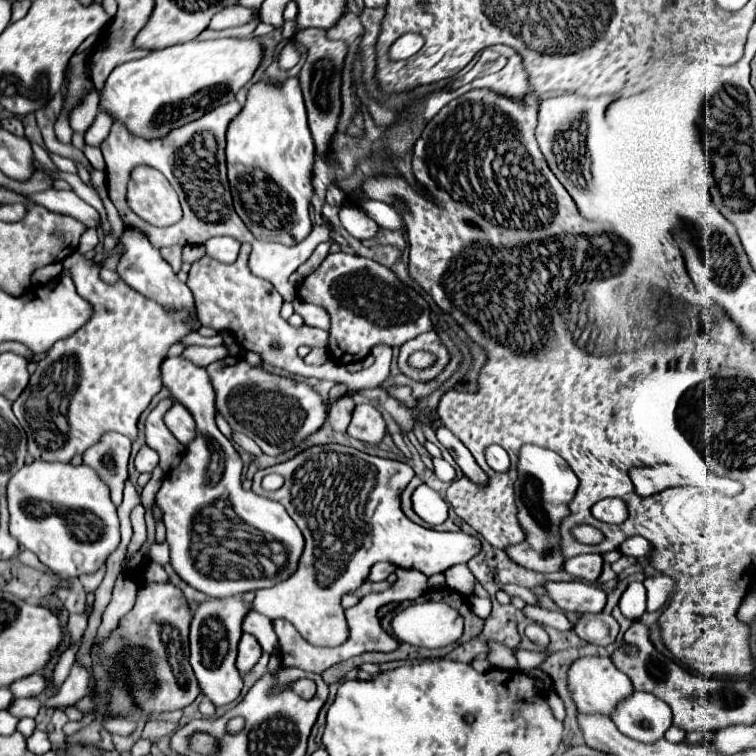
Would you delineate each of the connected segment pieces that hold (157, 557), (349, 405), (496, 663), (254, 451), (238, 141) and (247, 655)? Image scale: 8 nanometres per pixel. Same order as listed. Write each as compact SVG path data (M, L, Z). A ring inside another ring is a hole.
M154 541L149 548L149 552L151 560L162 566L170 562L169 545L166 541L162 543Z
M343 395L343 397L339 397L337 401L331 403L327 421L333 425L335 431L345 431L347 429L349 421L351 421L353 407L355 407L355 403L353 403L353 399L349 395Z
M489 641L488 662L492 667L507 669L509 671L518 671L519 667L512 649L504 646L497 641Z
M233 433L233 441L235 441L243 451L247 451L247 453L251 453L251 455L255 455L255 457L263 455L263 453L261 453L261 447L259 447L253 439L249 439L247 435L243 435L243 433Z
M287 79L279 87L271 83L255 83L247 93L247 103L243 105L241 113L229 123L227 129L227 169L233 207L257 239L273 239L293 247L311 233L313 225L309 219L309 197L313 195L313 157L315 145L307 127L307 113L299 79Z
M243 633L241 641L239 641L239 657L237 657L237 669L241 673L247 673L261 657L261 645L257 643L257 639L249 633Z

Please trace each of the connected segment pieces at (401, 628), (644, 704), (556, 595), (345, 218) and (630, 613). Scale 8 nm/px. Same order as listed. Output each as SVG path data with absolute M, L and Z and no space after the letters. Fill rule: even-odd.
M425 601L425 603L413 603L407 609L403 609L401 613L397 613L391 621L391 629L393 629L395 637L403 643L433 649L433 647L445 647L445 645L455 643L463 633L463 621L461 621L461 615L457 613L457 609L453 609L451 605Z
M635 691L631 697L627 697L613 715L613 723L623 735L647 745L665 735L665 731L671 727L671 719L673 715L669 705L643 691Z
M549 581L545 583L545 591L565 613L601 613L607 599L601 587L585 581Z
M353 205L341 207L339 219L343 227L355 238L367 240L374 238L378 234L379 226Z
M639 581L629 583L629 587L625 589L625 593L621 595L619 601L619 609L627 619L639 619L645 611L645 587Z

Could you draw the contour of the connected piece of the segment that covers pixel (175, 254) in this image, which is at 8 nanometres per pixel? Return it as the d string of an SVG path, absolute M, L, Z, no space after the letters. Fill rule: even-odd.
M175 245L175 247L165 247L161 249L161 257L173 267L173 271L177 273L179 267L181 267L181 247Z

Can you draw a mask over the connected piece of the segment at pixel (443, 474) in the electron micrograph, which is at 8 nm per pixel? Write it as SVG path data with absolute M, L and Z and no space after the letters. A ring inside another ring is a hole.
M433 459L433 465L435 465L435 473L441 481L453 481L456 476L455 469L445 459Z

